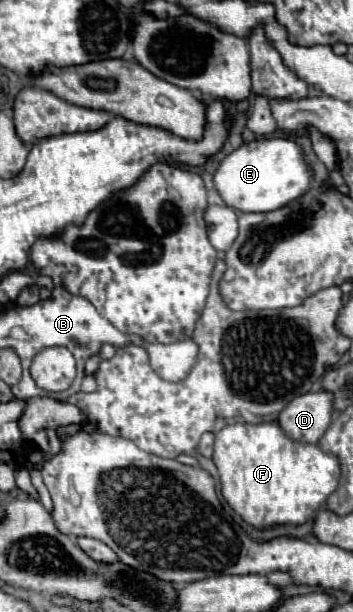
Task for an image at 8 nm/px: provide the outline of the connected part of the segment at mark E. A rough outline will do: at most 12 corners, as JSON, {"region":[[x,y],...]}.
{"region":[[246,143],[214,173],[222,201],[266,213],[310,187],[298,143]]}

